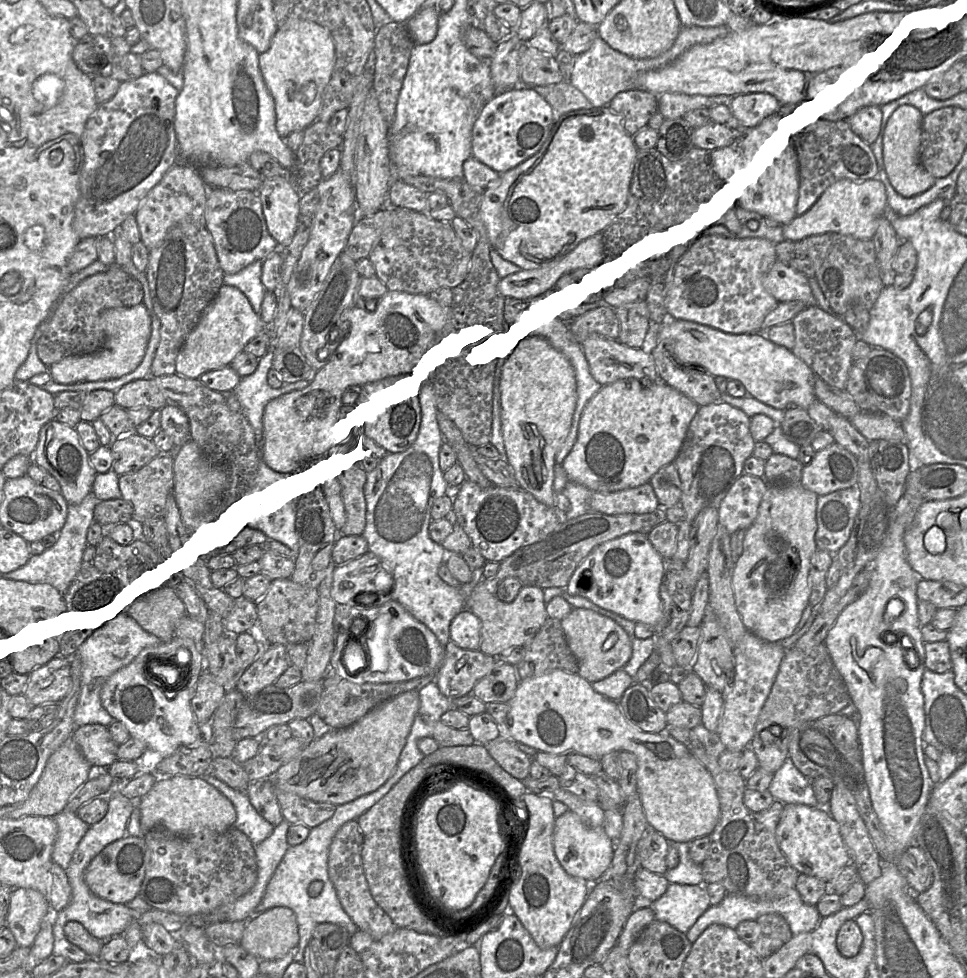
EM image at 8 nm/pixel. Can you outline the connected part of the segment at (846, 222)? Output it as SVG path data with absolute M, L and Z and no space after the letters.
M839 179L831 184L805 213L796 215L783 225L783 236L786 240L799 242L810 235L836 232L869 240L873 237L879 218L884 216L887 206L886 189L879 179Z

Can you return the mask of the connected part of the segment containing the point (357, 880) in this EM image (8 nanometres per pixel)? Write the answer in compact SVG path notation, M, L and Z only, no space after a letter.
M350 820L343 824L335 834L329 848L328 874L344 911L359 930L379 940L394 932L397 927L372 898L362 865L362 847L363 834L357 820Z

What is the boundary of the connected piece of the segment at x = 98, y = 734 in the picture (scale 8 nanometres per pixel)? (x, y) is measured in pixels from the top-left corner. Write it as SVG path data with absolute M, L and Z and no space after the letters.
M86 724L76 727L72 740L95 769L106 769L117 760L119 745L112 739L106 726Z

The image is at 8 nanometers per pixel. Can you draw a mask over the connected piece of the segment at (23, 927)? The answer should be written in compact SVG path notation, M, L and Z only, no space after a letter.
M31 888L12 889L6 926L14 935L18 947L30 947L33 944L48 909L49 902L39 891Z

